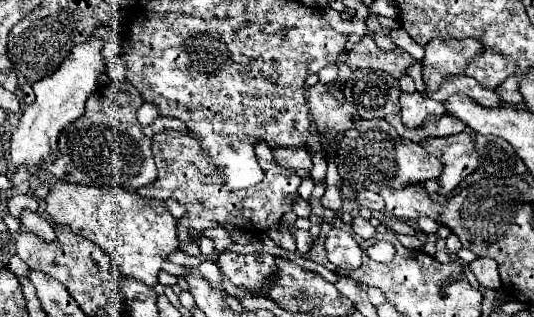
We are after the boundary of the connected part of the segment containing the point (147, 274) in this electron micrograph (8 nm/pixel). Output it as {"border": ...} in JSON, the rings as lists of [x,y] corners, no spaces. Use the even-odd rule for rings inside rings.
{"border":[[[55,181],[45,203],[45,211],[53,223],[69,225],[75,233],[99,245],[109,255],[111,265],[117,265],[123,275],[139,279],[149,287],[157,283],[157,273],[167,255],[179,249],[177,221],[165,201],[145,205],[145,197],[133,195],[129,189]]]}

